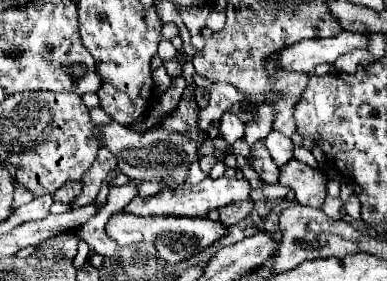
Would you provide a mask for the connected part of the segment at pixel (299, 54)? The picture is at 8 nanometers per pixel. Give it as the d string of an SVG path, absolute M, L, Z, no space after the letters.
M340 32L338 36L324 40L302 40L294 46L288 46L278 54L278 62L270 62L268 70L284 66L292 72L314 72L318 64L334 64L336 58L352 52L366 50L368 36L356 32Z

